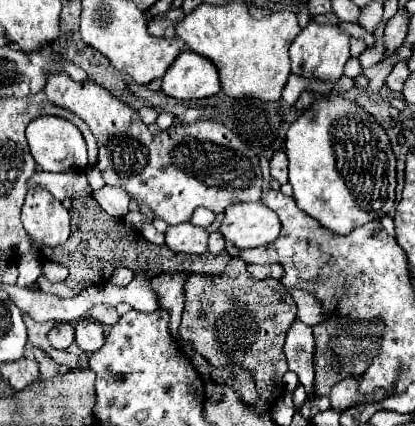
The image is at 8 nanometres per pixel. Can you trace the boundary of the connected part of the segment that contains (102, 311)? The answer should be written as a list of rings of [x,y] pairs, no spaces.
[[[95,305],[89,311],[89,319],[95,319],[95,321],[105,323],[105,325],[115,325],[119,321],[119,315],[117,315],[115,307],[111,307],[111,305]]]

